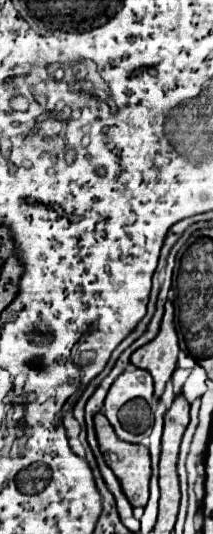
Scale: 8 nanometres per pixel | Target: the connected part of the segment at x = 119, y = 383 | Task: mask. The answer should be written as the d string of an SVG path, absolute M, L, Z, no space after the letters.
M128 368L114 380L104 400L104 414L122 440L128 440L128 432L122 428L118 420L120 406L132 398L146 398L150 402L152 396L154 396L154 384L152 384L152 376L148 374L148 370Z

